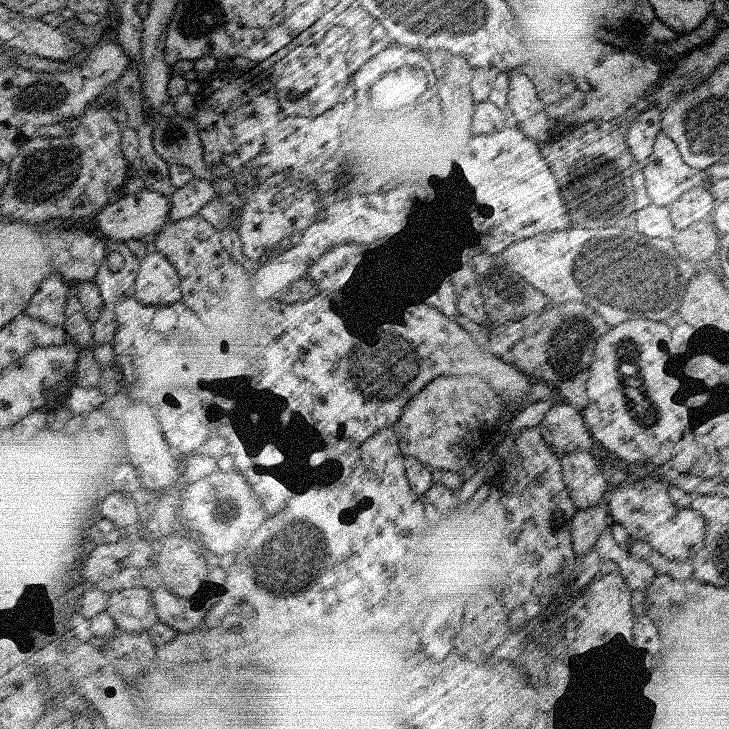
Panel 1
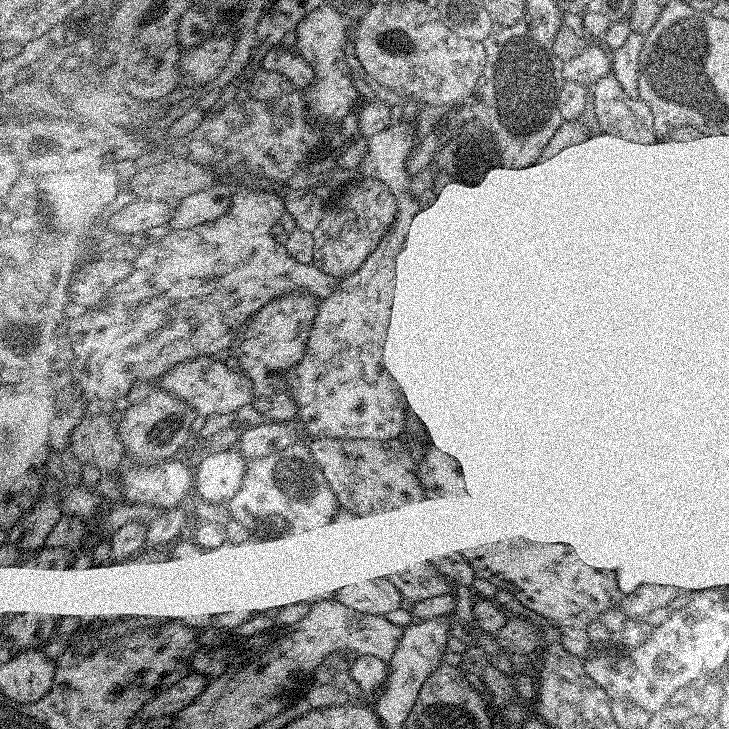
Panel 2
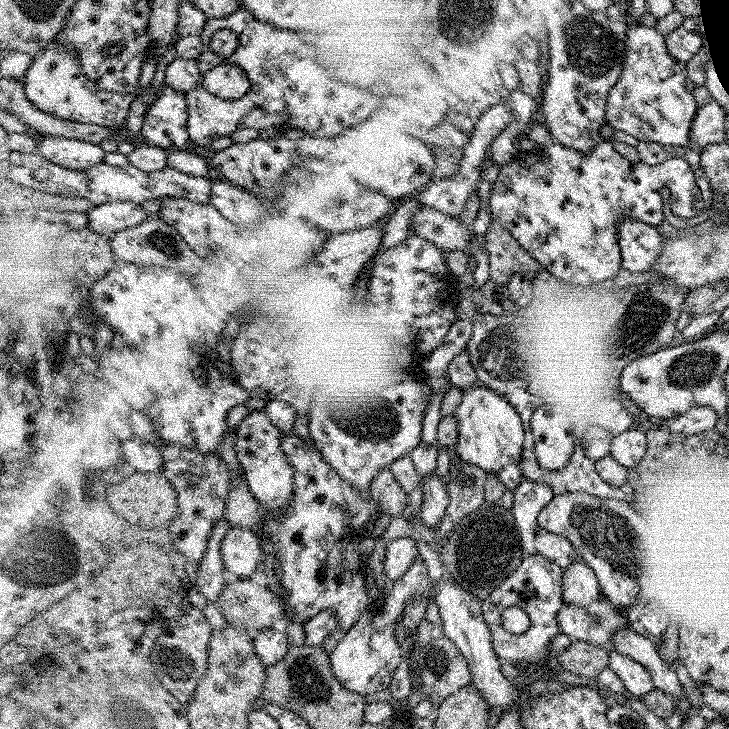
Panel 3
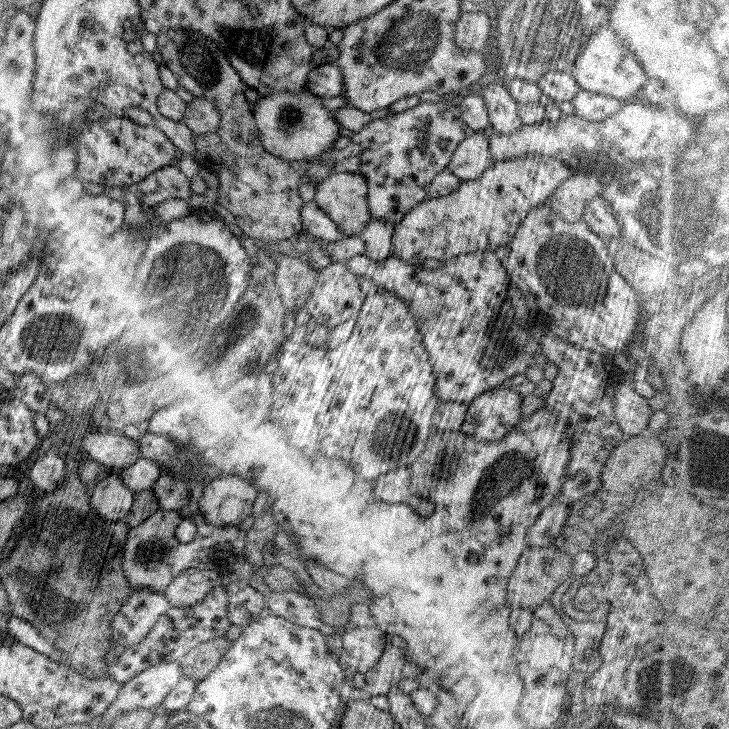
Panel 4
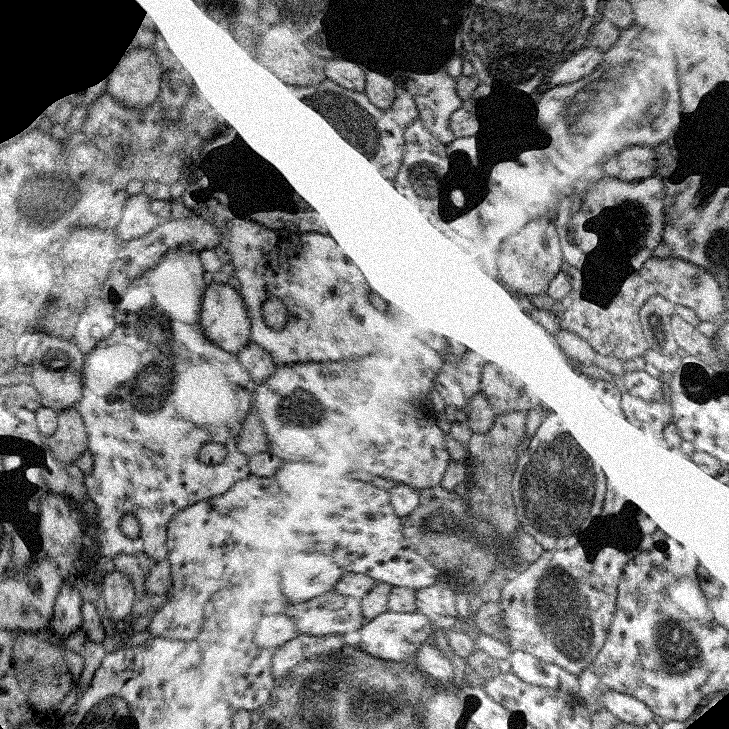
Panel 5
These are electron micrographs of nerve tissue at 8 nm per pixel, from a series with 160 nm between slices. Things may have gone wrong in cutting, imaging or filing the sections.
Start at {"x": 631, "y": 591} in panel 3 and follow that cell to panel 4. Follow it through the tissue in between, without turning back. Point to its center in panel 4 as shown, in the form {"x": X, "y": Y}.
{"x": 152, "y": 558}

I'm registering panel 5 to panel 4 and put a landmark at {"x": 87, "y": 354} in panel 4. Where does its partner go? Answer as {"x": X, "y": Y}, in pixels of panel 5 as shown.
{"x": 542, "y": 602}

